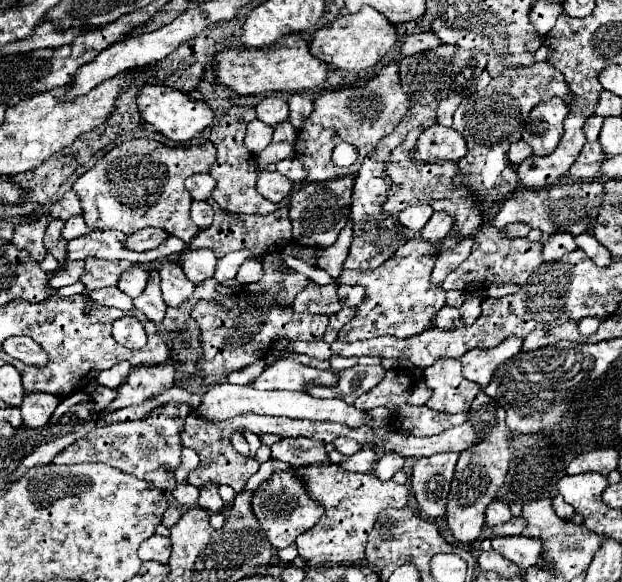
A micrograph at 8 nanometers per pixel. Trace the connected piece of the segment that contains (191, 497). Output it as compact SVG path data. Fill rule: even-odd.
M177 482L177 488L173 488L173 492L171 492L173 496L175 496L175 500L181 504L181 500L189 500L189 506L193 506L195 502L197 502L197 498L199 498L199 490L195 488L195 486L191 486L191 484L181 484L181 482Z

